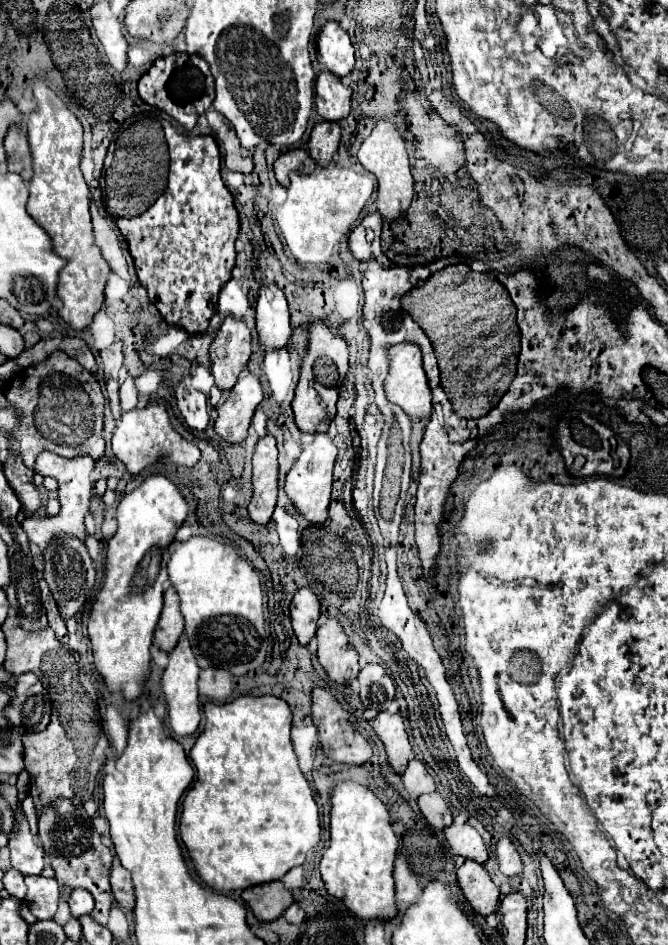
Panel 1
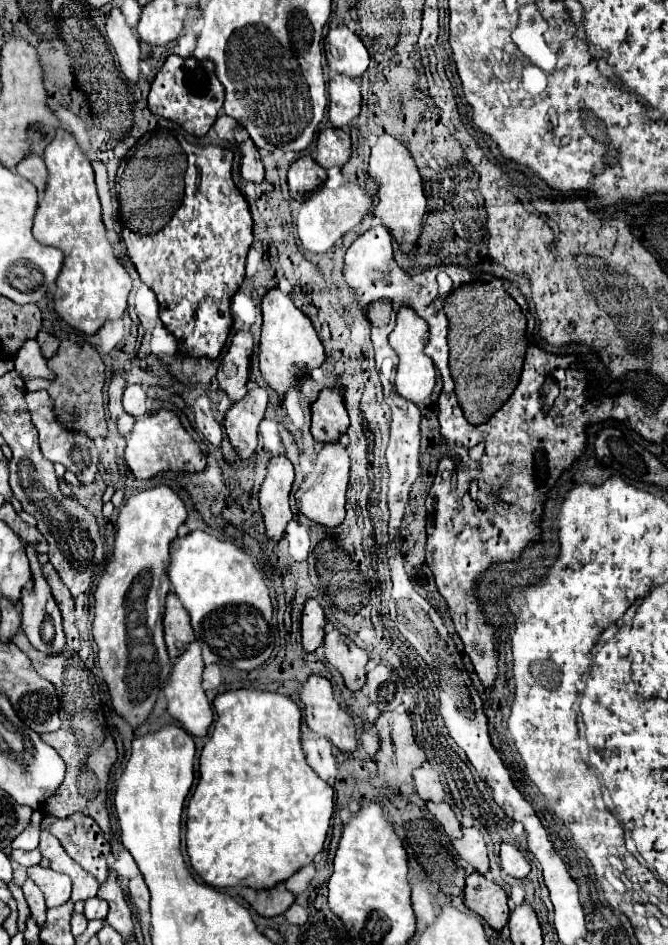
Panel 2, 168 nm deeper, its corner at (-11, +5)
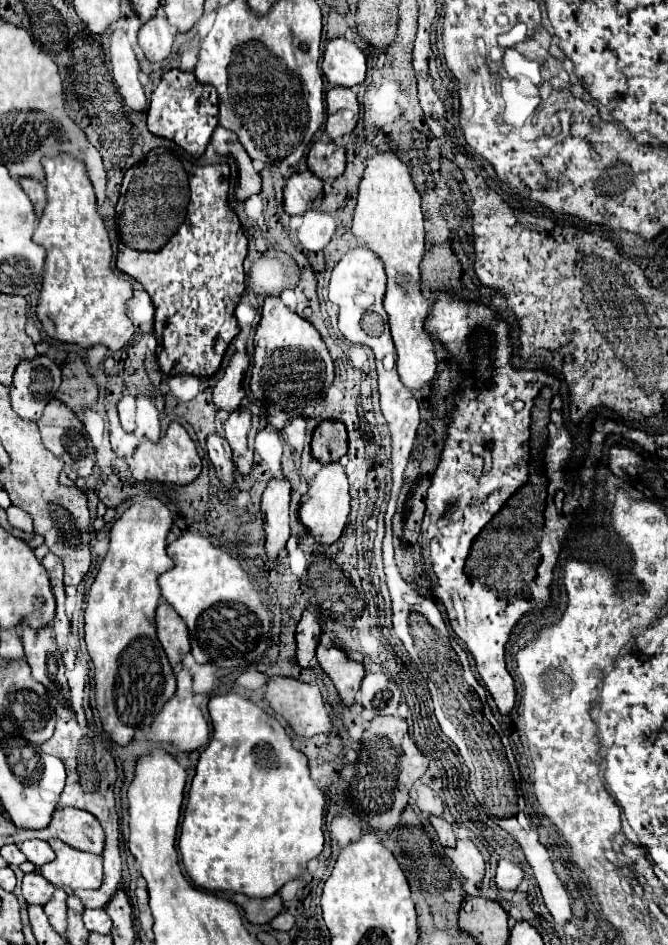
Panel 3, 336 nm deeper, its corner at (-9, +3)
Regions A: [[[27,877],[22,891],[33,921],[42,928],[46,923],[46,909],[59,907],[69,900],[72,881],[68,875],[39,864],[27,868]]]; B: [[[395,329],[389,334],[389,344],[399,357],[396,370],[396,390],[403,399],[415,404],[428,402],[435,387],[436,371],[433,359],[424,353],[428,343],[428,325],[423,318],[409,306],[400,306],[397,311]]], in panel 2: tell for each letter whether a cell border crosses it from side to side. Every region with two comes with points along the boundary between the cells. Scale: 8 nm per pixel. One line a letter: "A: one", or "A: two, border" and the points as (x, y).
A: two, border (27, 878), (40, 890), (47, 908)
B: one

